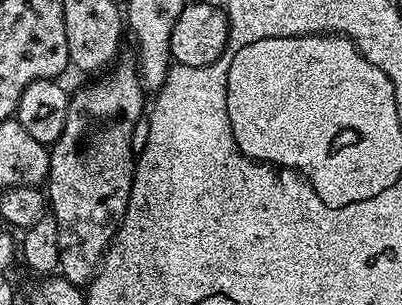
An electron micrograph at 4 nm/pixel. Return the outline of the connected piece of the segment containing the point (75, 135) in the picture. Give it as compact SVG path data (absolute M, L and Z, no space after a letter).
M116 63L96 80L99 81L88 90L87 96L70 97L65 130L61 130L61 138L57 138L49 148L51 165L45 181L49 212L55 217L59 231L58 271L66 280L80 286L90 284L99 271L115 230L123 221L131 193L131 178L135 175L136 157L131 151L131 131L145 112L145 89L139 82L139 73L134 63Z

